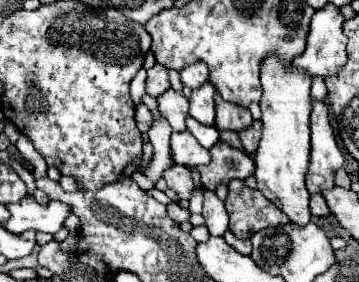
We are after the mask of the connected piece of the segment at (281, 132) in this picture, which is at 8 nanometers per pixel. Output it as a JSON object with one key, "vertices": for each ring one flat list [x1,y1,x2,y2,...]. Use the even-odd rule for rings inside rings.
{"vertices":[[275,56,267,58,261,64,261,112,263,112,263,138,253,156,255,160,255,178,257,190,277,204,291,222,303,226,311,220,309,212,309,192,305,186,305,174,309,168,311,140,309,140,309,114,311,114,311,76,303,70,295,70,291,64,283,66,283,62]]}

